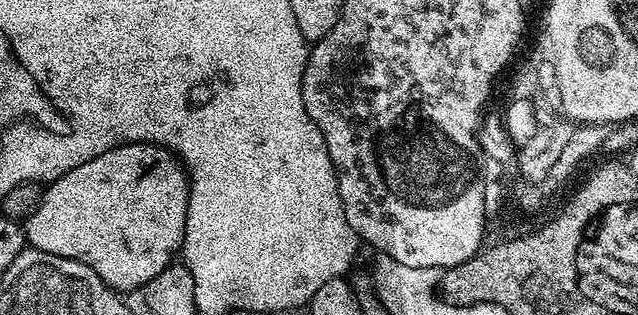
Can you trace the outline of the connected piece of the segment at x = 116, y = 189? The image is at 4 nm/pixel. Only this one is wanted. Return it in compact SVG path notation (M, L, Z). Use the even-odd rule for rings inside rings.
M137 141L104 151L80 167L72 167L42 190L42 201L24 222L24 232L31 249L48 251L92 267L107 287L128 295L136 287L144 287L148 279L156 279L164 267L179 256L184 243L184 227L188 219L190 183L179 158L161 145Z

